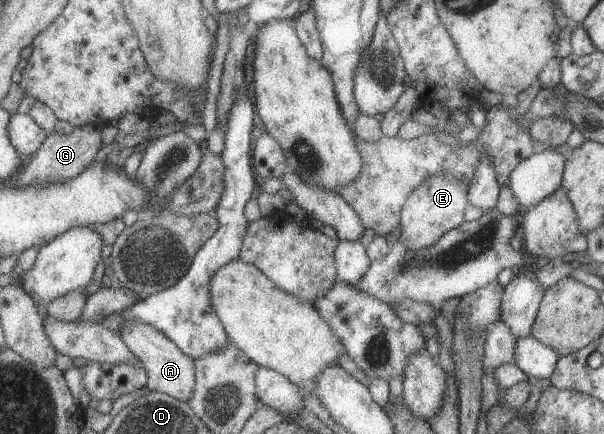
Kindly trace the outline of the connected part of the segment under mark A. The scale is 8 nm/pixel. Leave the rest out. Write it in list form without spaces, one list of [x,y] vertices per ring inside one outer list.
[[[132,323],[126,325],[121,336],[127,346],[137,355],[149,373],[147,387],[150,391],[167,393],[173,398],[189,402],[196,392],[196,364],[193,357],[187,356],[179,345],[171,340],[164,332],[153,325]]]

